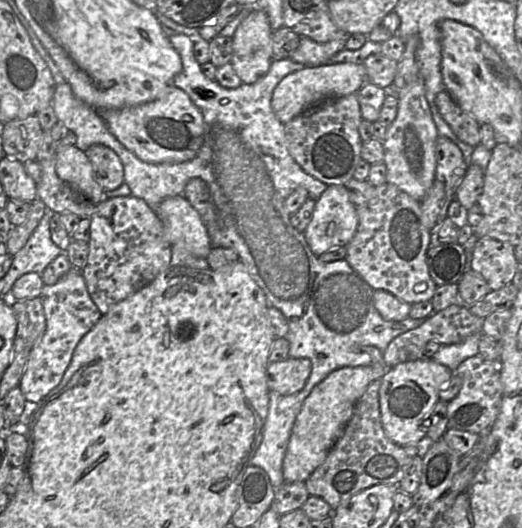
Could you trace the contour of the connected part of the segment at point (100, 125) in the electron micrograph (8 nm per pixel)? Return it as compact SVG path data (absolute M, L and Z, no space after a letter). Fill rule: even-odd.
M32 27L24 28L33 47L51 72L55 83L52 107L58 121L68 131L76 135L76 147L85 152L91 145L104 145L112 149L123 164L124 183L115 190L105 192L104 200L133 196L145 201L155 212L160 203L166 198L183 195L184 188L190 179L200 178L205 181L217 209L215 221L206 223L212 247L232 248L237 252L239 260L246 266L248 272L263 290L269 306L280 310L288 322L289 331L285 338L290 343L289 357L311 360L310 376L300 392L284 396L275 391L270 391L269 411L263 429L262 441L251 460L252 465L259 466L267 472L273 487L279 488L285 483L282 466L292 428L305 399L312 389L334 370L343 367L371 366L372 358L361 350L362 346L374 346L383 353L394 338L419 327L426 320L410 317L401 321L384 320L374 306L374 289L353 269L348 261L342 259L329 263L322 262L311 251L304 232L298 231L291 225L290 216L284 208L284 202L288 195L296 188L304 188L308 191L309 197L316 200L328 187L325 183L304 172L293 159L287 147L285 125L278 120L271 108L272 94L279 82L288 74L304 69L305 64L296 63L290 58L273 60L268 72L255 83L242 84L235 89L226 89L216 81L211 81L203 75L199 63L194 58L194 41L190 37L184 34L171 35L169 40L180 55L183 66L182 71L174 77L172 85L183 90L201 111L204 120L203 143L197 155L189 161L181 163L146 163L128 150L108 130L99 111L75 97L69 84Z

